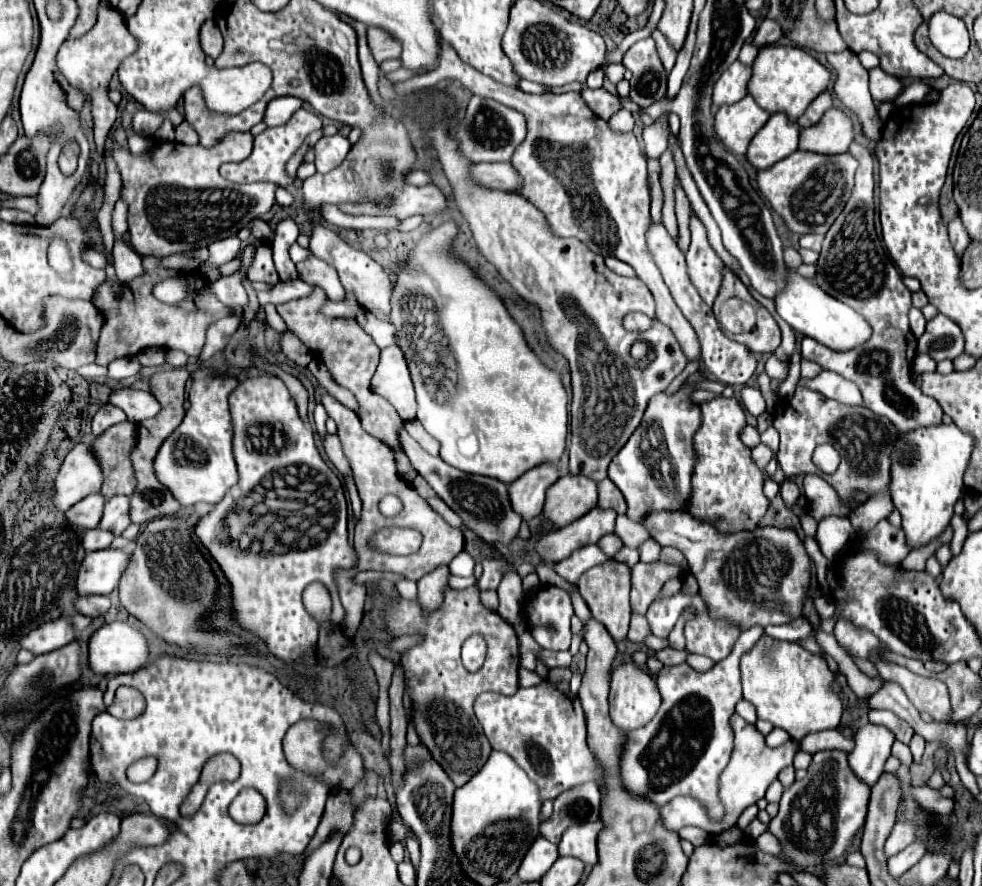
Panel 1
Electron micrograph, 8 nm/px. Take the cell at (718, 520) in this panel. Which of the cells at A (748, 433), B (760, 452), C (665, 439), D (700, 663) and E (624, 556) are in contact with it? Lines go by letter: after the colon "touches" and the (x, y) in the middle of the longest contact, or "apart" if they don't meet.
A: touches (740, 438)
B: touches (755, 463)
C: touches (693, 455)
D: apart
E: apart

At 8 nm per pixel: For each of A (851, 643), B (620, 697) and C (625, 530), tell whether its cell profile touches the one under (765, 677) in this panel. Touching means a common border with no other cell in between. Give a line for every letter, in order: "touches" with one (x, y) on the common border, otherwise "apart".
A: apart
B: apart
C: apart

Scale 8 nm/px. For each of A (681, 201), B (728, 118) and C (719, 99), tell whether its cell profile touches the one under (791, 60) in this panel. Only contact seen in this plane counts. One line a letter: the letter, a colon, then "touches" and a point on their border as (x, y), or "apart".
A: apart
B: touches (758, 103)
C: touches (750, 78)

